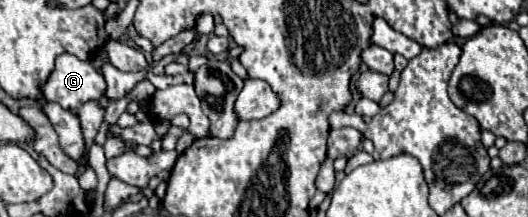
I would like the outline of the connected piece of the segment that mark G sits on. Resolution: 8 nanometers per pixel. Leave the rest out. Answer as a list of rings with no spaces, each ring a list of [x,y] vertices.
[[[62,53],[56,59],[52,75],[42,85],[44,101],[58,103],[66,111],[76,111],[90,99],[100,99],[104,91],[104,77],[92,67],[92,63],[80,61],[70,53]]]

